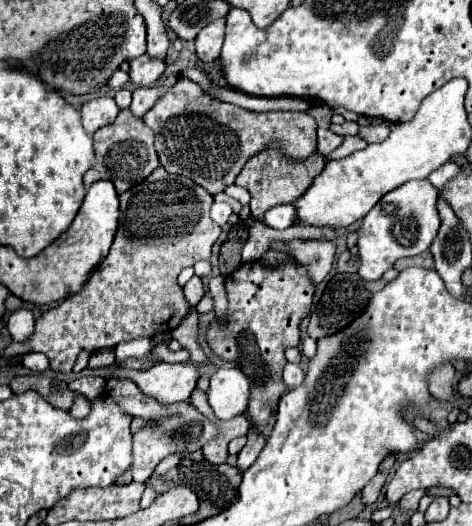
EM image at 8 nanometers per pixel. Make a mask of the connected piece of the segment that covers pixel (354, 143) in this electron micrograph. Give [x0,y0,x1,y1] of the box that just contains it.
[327,135,367,161]

